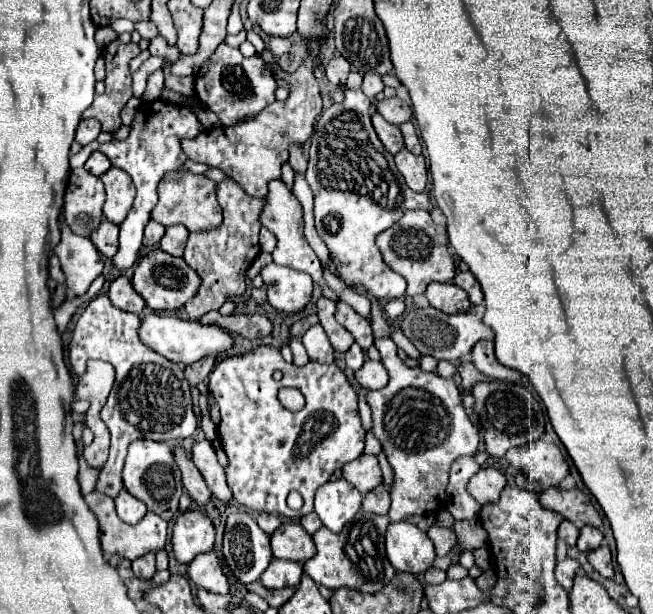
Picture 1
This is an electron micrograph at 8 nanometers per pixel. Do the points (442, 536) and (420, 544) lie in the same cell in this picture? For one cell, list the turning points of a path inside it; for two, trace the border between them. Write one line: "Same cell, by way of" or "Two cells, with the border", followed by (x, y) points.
Two cells, with the border (427, 532), (428, 537), (432, 540), (432, 543), (434, 543), (435, 552), (437, 556)

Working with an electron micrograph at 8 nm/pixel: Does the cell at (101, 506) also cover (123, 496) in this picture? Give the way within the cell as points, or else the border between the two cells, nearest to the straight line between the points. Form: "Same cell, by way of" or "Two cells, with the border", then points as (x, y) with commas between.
Two cells, with the border (114, 500), (118, 517), (124, 523), (135, 525), (147, 512)

